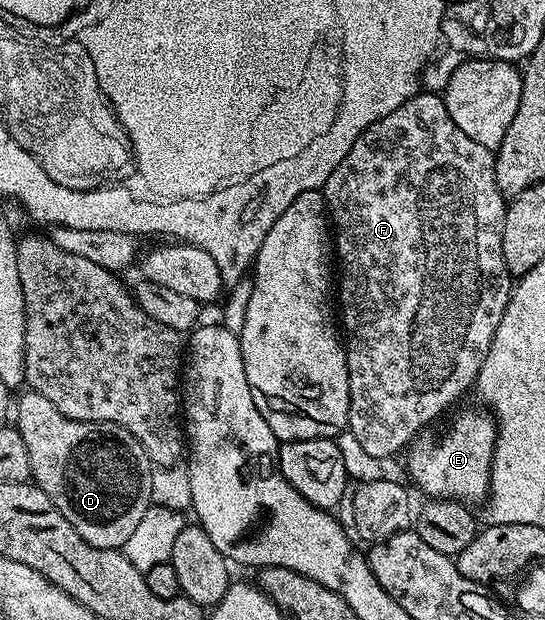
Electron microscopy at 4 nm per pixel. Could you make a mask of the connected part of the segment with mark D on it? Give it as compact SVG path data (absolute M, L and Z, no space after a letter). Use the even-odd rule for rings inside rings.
M34 392L18 395L17 398L17 429L25 444L25 452L29 454L31 478L34 485L39 486L49 500L77 528L77 536L93 548L119 550L133 536L137 524L141 524L141 516L152 506L150 498L150 482L153 463L147 458L147 453L141 444L124 426L112 422L82 422L67 418L45 396Z

